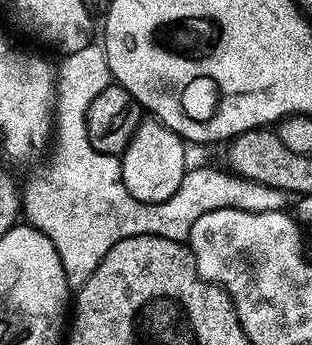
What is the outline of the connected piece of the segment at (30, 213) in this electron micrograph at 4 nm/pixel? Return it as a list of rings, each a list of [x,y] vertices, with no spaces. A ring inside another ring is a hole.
[[[92,44],[88,48],[80,48],[78,52],[72,52],[61,59],[62,63],[56,66],[56,97],[54,100],[54,124],[52,127],[52,153],[49,155],[50,166],[43,168],[39,174],[34,174],[24,182],[24,193],[20,202],[24,207],[24,218],[29,225],[34,226],[56,248],[60,256],[60,264],[66,273],[66,285],[71,288],[82,286],[88,276],[92,276],[94,269],[100,264],[100,260],[111,250],[121,238],[131,238],[141,234],[155,234],[161,238],[167,238],[173,242],[185,243],[192,232],[192,224],[200,220],[208,212],[232,209],[244,212],[268,212],[269,210],[285,211],[286,205],[291,205],[291,195],[284,190],[268,188],[264,184],[250,182],[246,178],[227,172],[225,169],[209,170],[206,166],[198,166],[187,169],[180,181],[180,186],[170,199],[160,203],[144,203],[134,199],[125,188],[121,178],[121,161],[113,154],[101,154],[92,148],[88,140],[88,128],[86,127],[86,113],[88,104],[104,92],[112,84],[106,51],[101,45]]]

